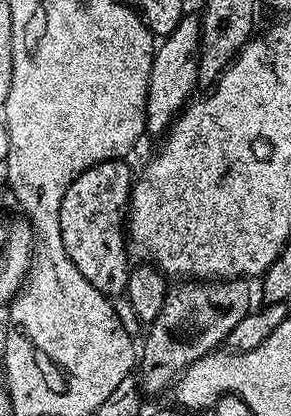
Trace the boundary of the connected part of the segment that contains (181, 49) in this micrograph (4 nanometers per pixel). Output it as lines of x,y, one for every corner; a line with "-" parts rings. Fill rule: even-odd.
187,16
179,20
179,28
165,38
153,52
151,76
147,84
147,104
145,105
145,128
151,135
164,135
173,125
174,118
185,109
198,89
197,69
201,55
201,20
197,16

